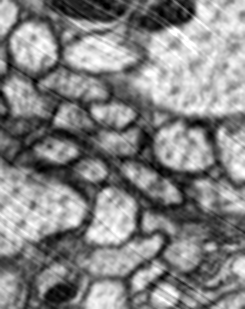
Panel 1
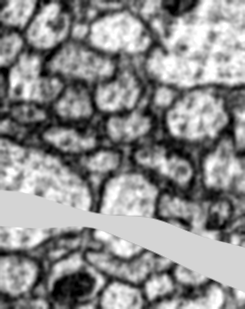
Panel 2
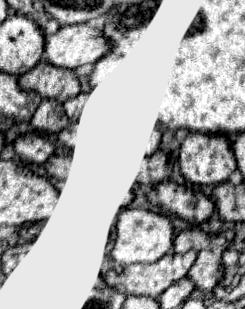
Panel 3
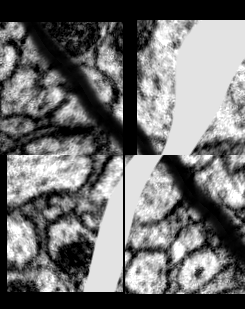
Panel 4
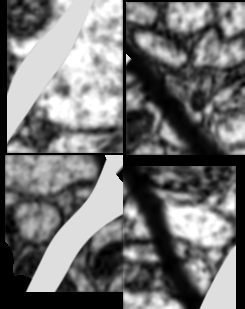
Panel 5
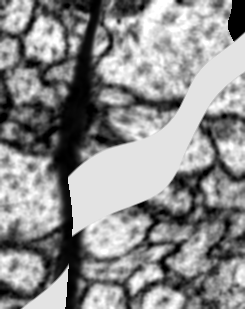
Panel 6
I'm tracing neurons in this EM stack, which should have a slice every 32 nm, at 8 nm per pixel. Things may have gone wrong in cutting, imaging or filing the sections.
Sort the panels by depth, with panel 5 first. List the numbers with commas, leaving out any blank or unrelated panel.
5, 2, 4, 6, 1, 3

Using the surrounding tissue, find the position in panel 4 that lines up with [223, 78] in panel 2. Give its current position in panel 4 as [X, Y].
[238, 129]

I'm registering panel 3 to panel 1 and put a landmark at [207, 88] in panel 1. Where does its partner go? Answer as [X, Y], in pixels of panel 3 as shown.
[227, 98]

